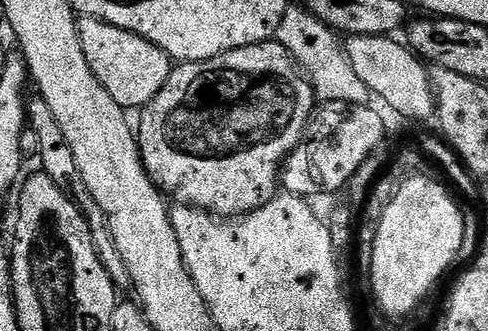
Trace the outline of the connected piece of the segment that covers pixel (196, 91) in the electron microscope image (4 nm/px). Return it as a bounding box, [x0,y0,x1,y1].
[136,41,316,217]

